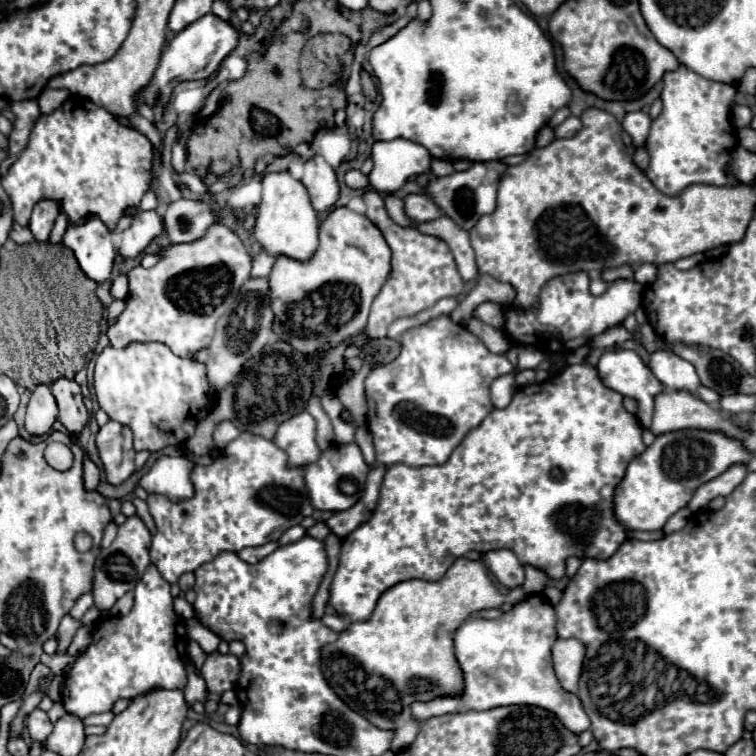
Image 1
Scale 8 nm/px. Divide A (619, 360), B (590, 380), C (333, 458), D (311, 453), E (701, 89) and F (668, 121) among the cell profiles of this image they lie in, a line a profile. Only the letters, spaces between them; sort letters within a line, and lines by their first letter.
A
B
C
D
E F

